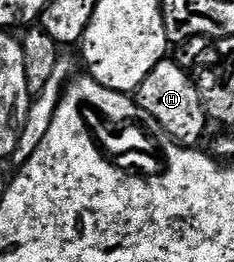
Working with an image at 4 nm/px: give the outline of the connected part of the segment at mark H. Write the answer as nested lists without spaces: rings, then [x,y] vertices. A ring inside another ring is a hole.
[[[179,61],[159,62],[154,72],[150,72],[146,80],[142,80],[142,84],[134,92],[134,97],[141,108],[150,112],[152,122],[169,134],[175,142],[193,148],[201,145],[200,137],[203,136],[204,129],[210,126],[210,119],[204,111],[204,101],[200,89],[196,87],[195,77],[181,66]]]

